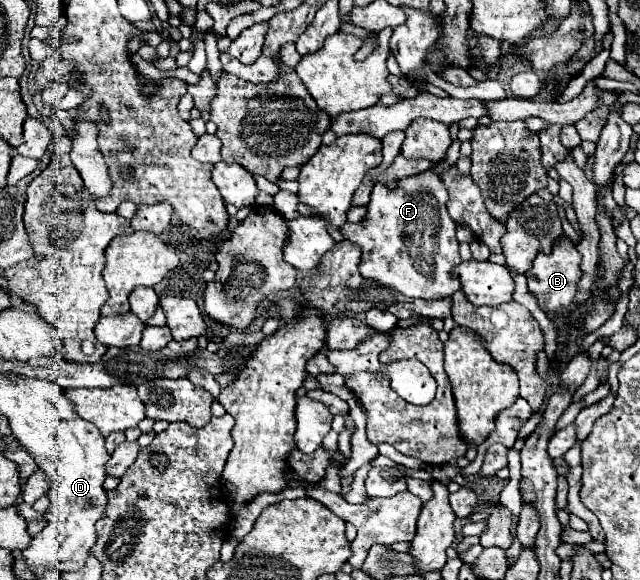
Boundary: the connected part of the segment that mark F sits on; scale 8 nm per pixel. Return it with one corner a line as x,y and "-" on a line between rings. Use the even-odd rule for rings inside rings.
428,169
426,173
408,177
406,181
398,181
394,189
386,185
374,185
368,213
358,223
346,223
340,233
362,249
362,261
358,265
364,279
374,279
386,287
396,289
404,297
420,297
420,299
444,299
454,295
460,289
460,281
452,275
454,265
460,265
462,259
458,255
456,241
456,223
450,219
446,211
448,189
442,185
442,179

